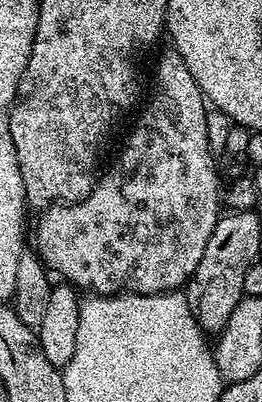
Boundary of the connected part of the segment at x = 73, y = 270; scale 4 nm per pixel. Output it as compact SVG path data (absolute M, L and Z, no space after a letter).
M167 50L158 60L158 89L150 96L150 101L142 108L122 153L114 160L114 165L103 176L97 177L94 189L83 200L73 202L59 202L50 205L41 213L42 221L38 224L38 248L37 255L51 273L59 272L63 281L69 282L75 289L86 294L100 296L112 296L123 291L127 284L130 292L141 292L144 296L160 296L163 292L177 292L189 281L190 275L200 266L200 257L204 255L204 246L208 246L208 238L212 238L212 230L216 230L216 222L220 215L220 168L216 163L215 153L208 146L208 126L206 125L206 113L208 101L202 95L196 78L188 70L184 58L173 50Z

